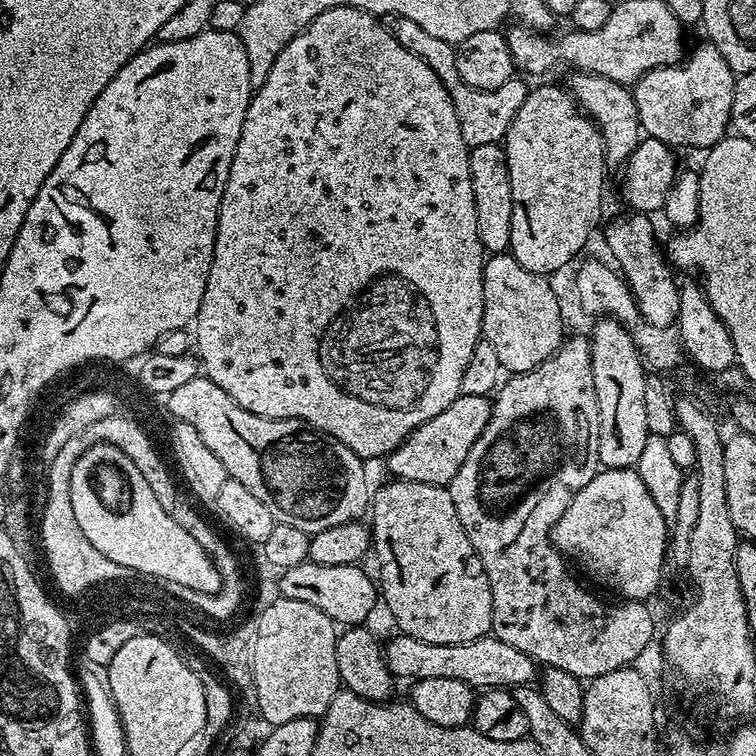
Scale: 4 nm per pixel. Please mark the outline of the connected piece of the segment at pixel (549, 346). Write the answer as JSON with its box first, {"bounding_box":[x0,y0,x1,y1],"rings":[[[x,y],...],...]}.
{"bounding_box":[483,254,566,374],"rings":[[[492,254],[484,262],[484,326],[483,339],[494,346],[501,369],[508,374],[533,372],[546,358],[559,350],[566,336],[563,318],[559,316],[558,301],[548,285],[547,275],[526,270],[511,254]]]}

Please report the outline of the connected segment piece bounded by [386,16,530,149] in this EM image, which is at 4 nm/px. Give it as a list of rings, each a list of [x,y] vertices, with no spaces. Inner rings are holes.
[[[389,16],[386,20],[386,27],[389,34],[403,48],[410,50],[410,54],[422,58],[422,62],[426,62],[426,66],[430,66],[430,70],[434,70],[434,74],[438,74],[442,86],[446,86],[446,90],[454,102],[454,110],[458,114],[458,126],[462,130],[462,138],[468,144],[469,149],[487,144],[500,144],[508,132],[510,122],[514,122],[514,114],[518,114],[522,102],[526,102],[530,91],[529,85],[524,85],[519,78],[513,78],[502,82],[502,86],[498,86],[493,92],[483,92],[466,86],[466,82],[462,82],[462,78],[458,74],[456,50],[453,45],[447,44],[442,38],[434,38],[434,34],[422,30],[422,26],[418,26],[418,22],[410,22],[410,18]]]

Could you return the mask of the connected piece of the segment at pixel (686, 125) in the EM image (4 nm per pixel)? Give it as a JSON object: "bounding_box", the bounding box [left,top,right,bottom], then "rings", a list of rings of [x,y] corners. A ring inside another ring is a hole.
{"bounding_box":[634,44,737,150],"rings":[[[701,44],[701,48],[693,52],[691,49],[680,63],[655,68],[648,73],[646,83],[637,83],[634,88],[643,135],[658,138],[658,142],[672,150],[710,149],[724,139],[730,128],[737,73],[730,70],[726,58],[722,58],[720,51],[712,44]]]}

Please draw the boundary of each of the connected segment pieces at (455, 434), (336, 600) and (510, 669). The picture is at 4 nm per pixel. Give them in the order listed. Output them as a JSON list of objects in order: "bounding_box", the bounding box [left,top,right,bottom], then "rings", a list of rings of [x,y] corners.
[{"bounding_box":[386,395,492,486],"rings":[[[460,395],[442,414],[430,418],[422,426],[415,428],[399,448],[389,452],[386,457],[393,477],[410,482],[426,482],[447,486],[458,474],[462,462],[472,443],[482,434],[484,427],[492,419],[492,400],[486,396]]]},{"bounding_box":[279,559,378,626],"rings":[[[307,559],[279,573],[280,595],[283,599],[306,602],[322,610],[322,614],[326,614],[337,625],[360,626],[365,623],[367,614],[378,601],[378,588],[373,577],[371,580],[362,569],[360,564],[322,566]]]},{"bounding_box":[384,634,538,690],"rings":[[[403,634],[393,635],[388,642],[384,648],[384,658],[388,661],[388,671],[396,678],[412,676],[413,681],[454,678],[468,684],[472,690],[512,690],[517,686],[531,685],[538,676],[538,665],[532,657],[522,650],[514,650],[514,646],[491,634],[461,644],[431,644]]]}]

